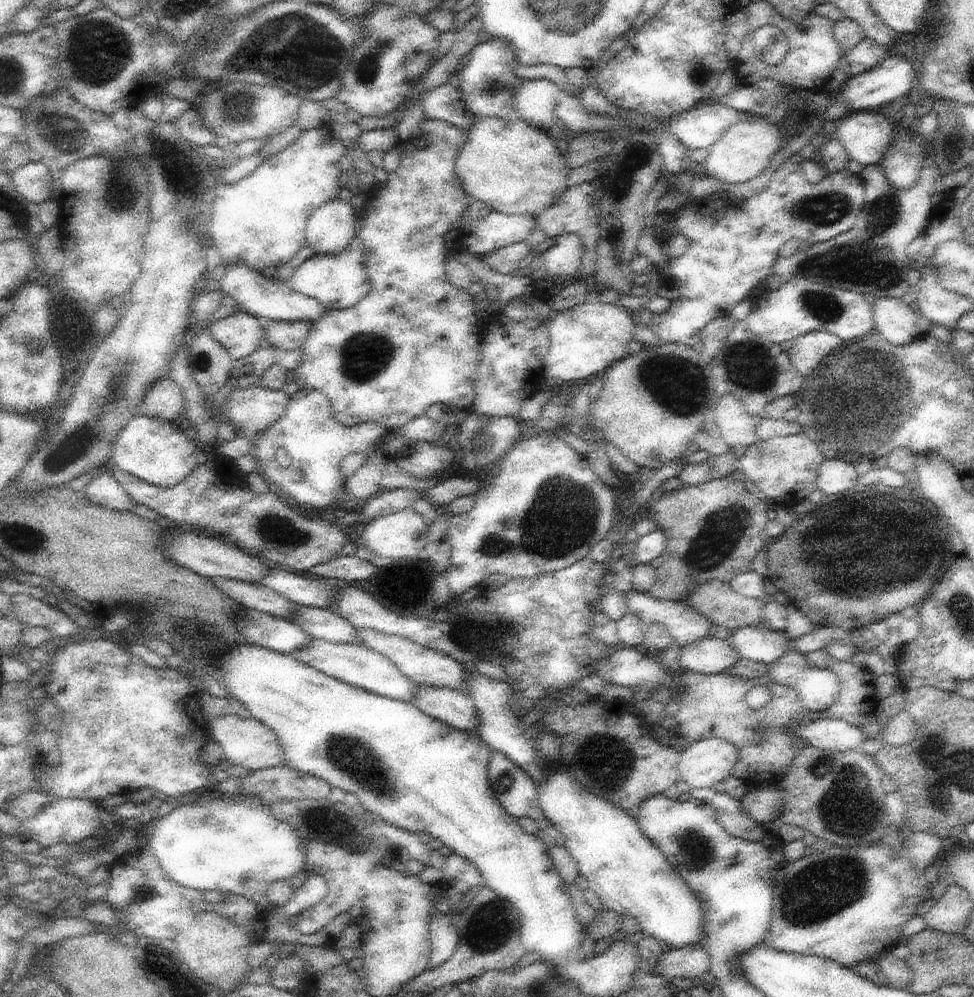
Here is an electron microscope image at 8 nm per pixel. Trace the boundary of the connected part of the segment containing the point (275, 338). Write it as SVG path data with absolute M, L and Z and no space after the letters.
M264 321L265 338L281 351L293 351L303 346L310 334L308 321Z

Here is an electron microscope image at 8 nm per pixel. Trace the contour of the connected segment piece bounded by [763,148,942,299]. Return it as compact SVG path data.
M933 148L933 154L923 163L918 184L909 191L894 188L878 163L866 165L858 174L864 183L866 198L856 224L848 232L810 245L803 252L798 251L788 258L780 257L773 271L766 277L763 288L775 291L791 278L802 277L813 283L856 291L871 299L902 299L909 288L909 284L906 284L906 248L928 224L933 207L930 196L941 188L942 176L936 166L934 154Z

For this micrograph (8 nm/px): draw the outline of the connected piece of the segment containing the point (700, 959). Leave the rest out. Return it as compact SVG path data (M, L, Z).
M702 943L672 948L662 953L655 966L655 972L663 976L698 978L710 970L711 958Z

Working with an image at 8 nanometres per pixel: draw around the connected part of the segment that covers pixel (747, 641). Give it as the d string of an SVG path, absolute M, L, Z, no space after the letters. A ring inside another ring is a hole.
M763 625L737 628L729 640L740 657L767 665L792 648L792 640L785 632L770 630Z

